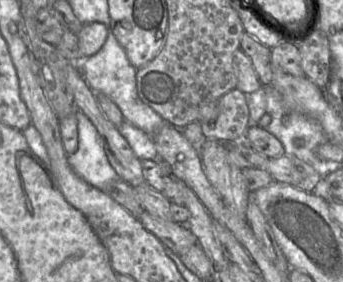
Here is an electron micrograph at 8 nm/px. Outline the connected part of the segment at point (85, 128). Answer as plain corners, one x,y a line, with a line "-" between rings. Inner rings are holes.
77,111
78,149
68,155
73,170
90,185
103,190
108,184
119,180
119,175
110,164
105,143
91,120

